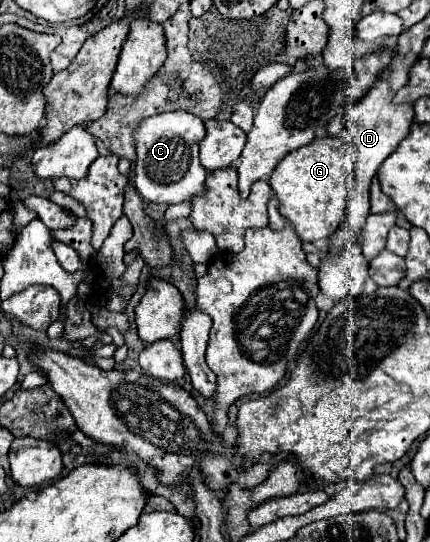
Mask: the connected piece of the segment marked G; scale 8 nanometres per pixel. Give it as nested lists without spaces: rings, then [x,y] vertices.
[[[335,136],[315,138],[305,148],[291,152],[283,158],[269,178],[273,192],[279,198],[279,212],[293,224],[303,242],[327,240],[345,220],[347,188],[343,168],[343,140]]]

